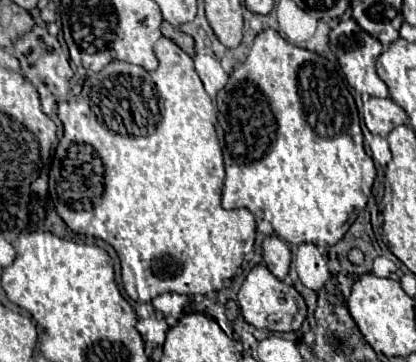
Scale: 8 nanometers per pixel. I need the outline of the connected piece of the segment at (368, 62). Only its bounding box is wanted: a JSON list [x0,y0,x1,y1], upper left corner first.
[329,20,389,98]

